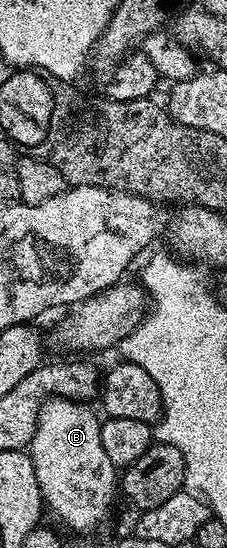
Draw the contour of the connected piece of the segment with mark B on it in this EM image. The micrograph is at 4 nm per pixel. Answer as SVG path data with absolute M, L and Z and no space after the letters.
M55 396L38 410L36 434L28 446L45 507L76 532L94 532L110 520L110 507L120 496L120 472L100 442L99 413L81 400Z

